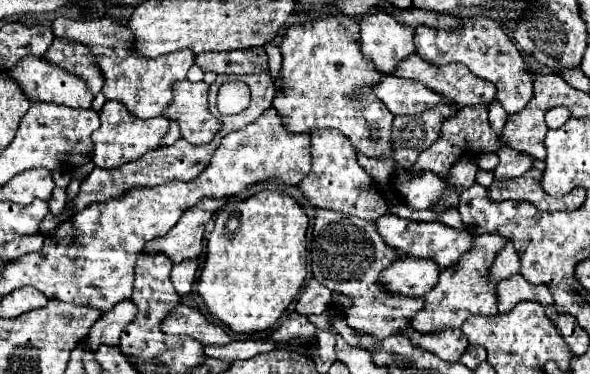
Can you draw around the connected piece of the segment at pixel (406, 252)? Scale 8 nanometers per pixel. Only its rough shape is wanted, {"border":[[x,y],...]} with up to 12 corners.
{"border":[[385,214],[379,234],[403,258],[453,268],[473,236],[441,222]]}

